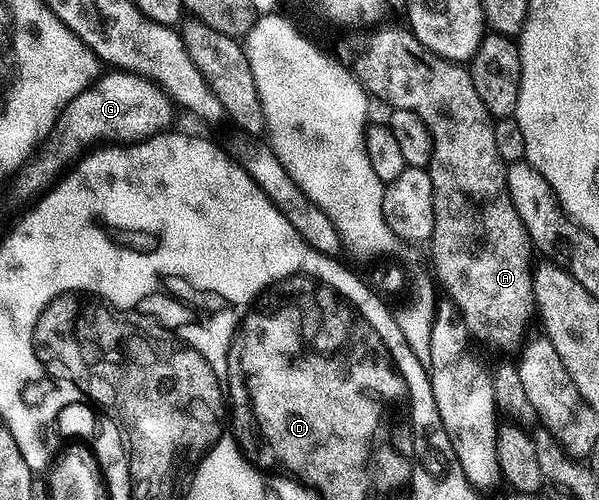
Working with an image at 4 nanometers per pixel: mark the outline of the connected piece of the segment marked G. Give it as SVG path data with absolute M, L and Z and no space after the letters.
M105 71L92 81L90 87L82 90L78 98L70 101L62 114L58 114L50 134L39 145L27 167L19 173L17 190L24 196L32 197L43 193L56 183L73 161L101 142L135 142L169 131L173 127L172 108L172 97L155 81L133 72Z

